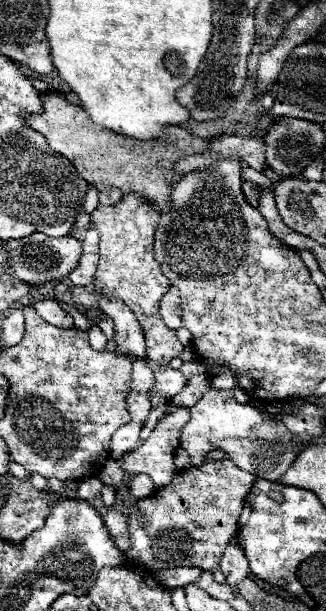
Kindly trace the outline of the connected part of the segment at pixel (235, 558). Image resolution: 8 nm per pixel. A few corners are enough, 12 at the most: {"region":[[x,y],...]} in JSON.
{"region":[[236,534],[230,538],[220,568],[232,590],[248,576],[248,560]]}

